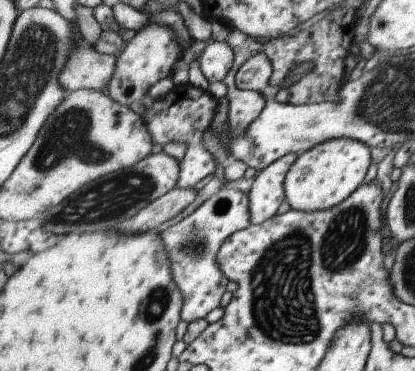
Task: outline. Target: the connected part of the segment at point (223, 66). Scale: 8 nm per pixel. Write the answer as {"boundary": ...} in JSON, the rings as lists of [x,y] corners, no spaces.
{"boundary":[[[213,40],[203,49],[198,61],[208,83],[223,82],[229,69],[233,67],[234,51],[226,40]]]}

